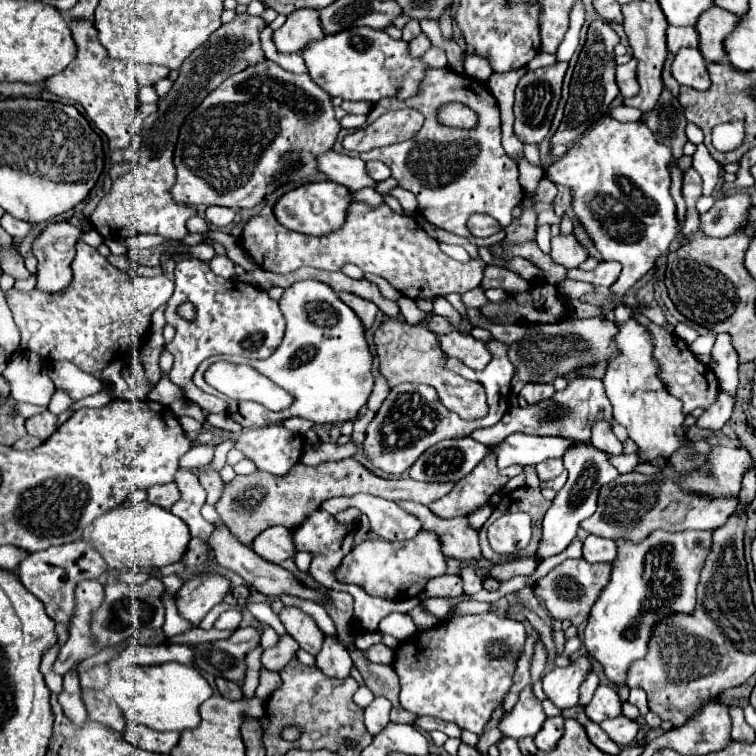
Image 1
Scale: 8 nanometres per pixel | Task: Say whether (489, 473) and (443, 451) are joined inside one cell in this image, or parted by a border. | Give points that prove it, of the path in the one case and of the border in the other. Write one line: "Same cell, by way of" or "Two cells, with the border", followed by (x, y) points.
Two cells, with the border (454, 484), (457, 484), (461, 479), (464, 479), (481, 462), (481, 459), (483, 459), (485, 455), (488, 455), (492, 452)

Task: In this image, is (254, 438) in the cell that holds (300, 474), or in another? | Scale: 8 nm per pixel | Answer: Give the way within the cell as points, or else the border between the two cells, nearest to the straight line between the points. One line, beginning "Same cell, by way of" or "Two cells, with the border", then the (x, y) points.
Two cells, with the border (257, 469), (281, 476), (288, 473), (293, 465), (300, 462)

